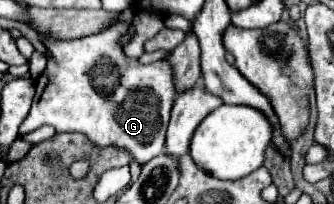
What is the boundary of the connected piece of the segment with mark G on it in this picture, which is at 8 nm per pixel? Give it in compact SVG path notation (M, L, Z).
M120 22L100 34L82 36L74 40L58 40L48 32L38 32L38 40L50 52L50 60L42 76L36 80L36 96L28 118L20 126L20 134L30 134L44 124L56 128L56 132L82 132L96 146L118 146L126 148L140 164L146 164L164 150L166 128L170 120L170 110L174 104L174 74L168 60L158 60L152 64L142 64L138 58L128 58L120 46L120 38L126 36L130 24Z

